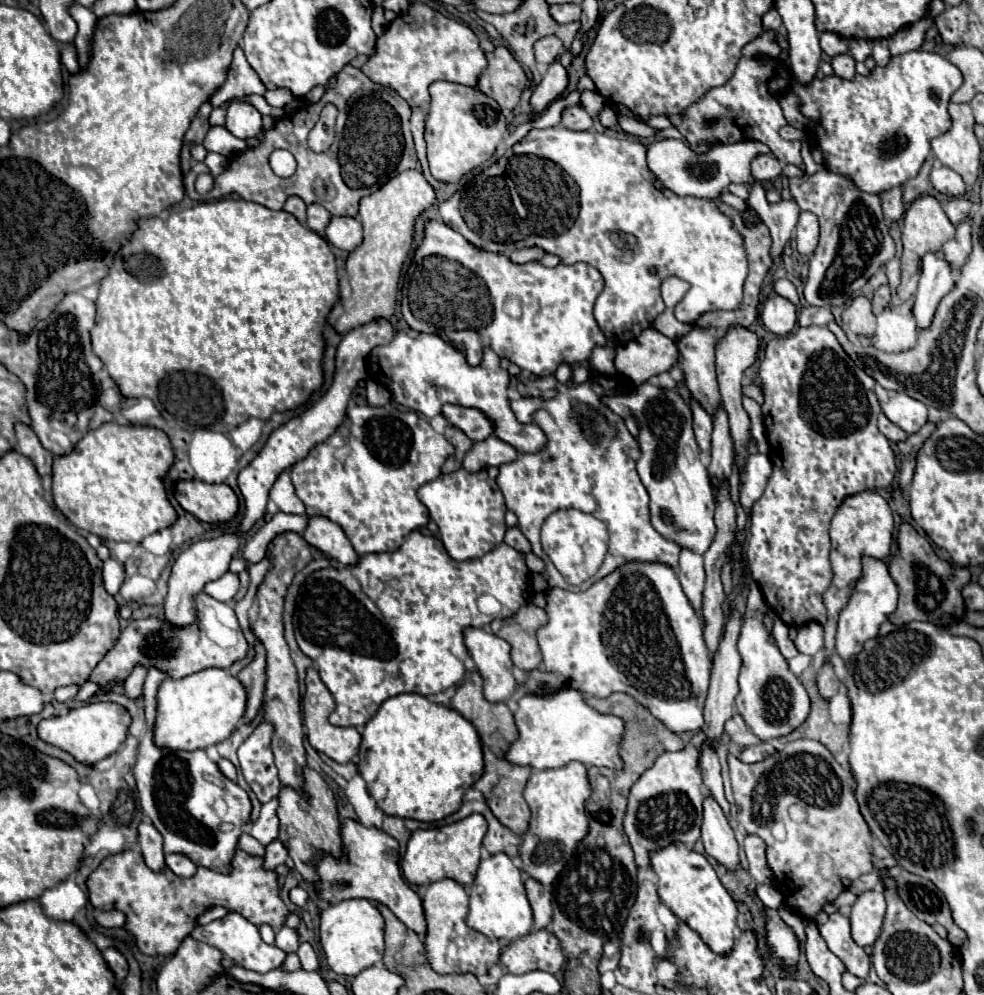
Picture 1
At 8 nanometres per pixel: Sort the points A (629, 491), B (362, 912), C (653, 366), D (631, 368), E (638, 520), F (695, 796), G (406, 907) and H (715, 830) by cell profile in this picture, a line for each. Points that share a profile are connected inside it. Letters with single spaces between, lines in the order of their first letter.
A E
B
C D
F
G
H

